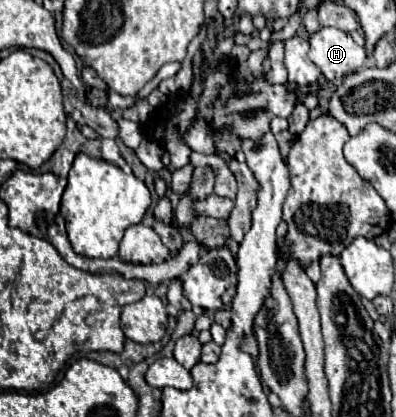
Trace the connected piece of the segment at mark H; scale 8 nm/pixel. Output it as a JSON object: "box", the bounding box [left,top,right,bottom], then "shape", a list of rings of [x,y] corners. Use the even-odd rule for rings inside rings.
{"box":[309,28,367,84],"shape":[[[321,28],[311,34],[309,44],[309,58],[333,84],[339,84],[347,74],[353,74],[367,64],[365,48],[339,28]]]}

